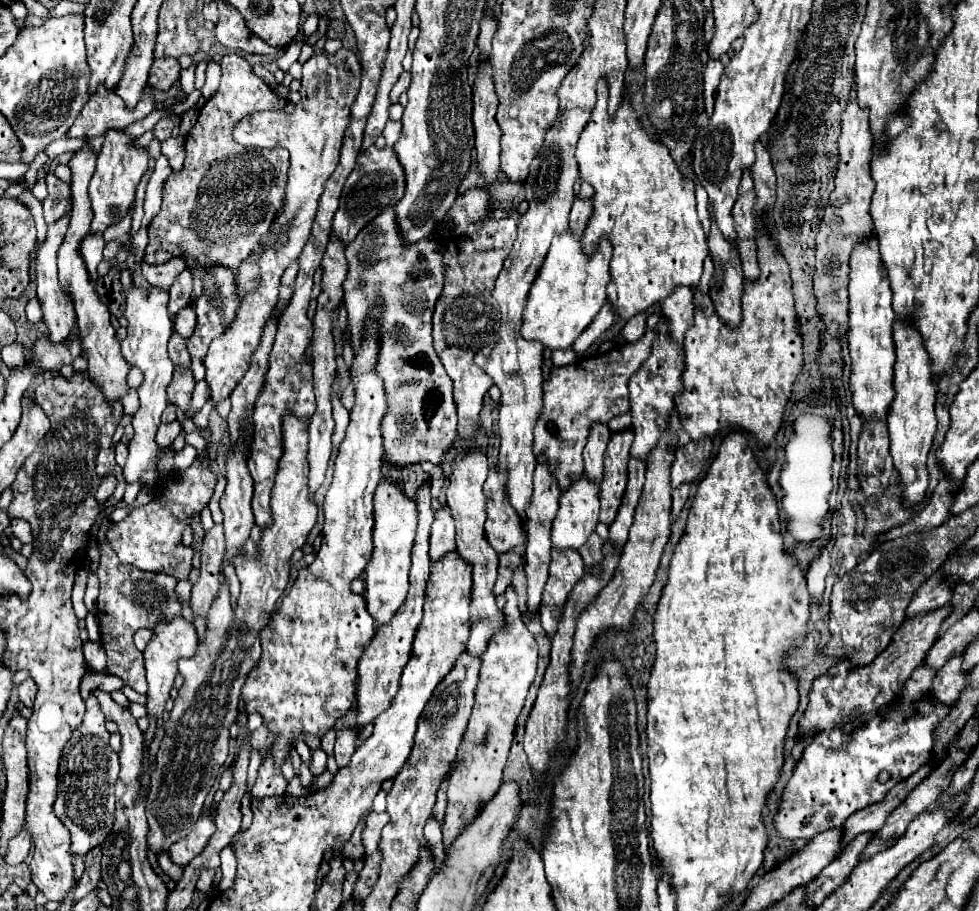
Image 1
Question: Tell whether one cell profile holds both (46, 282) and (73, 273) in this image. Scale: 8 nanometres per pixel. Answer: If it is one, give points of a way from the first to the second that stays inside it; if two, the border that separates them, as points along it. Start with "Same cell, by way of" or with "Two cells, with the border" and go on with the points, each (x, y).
Two cells, with the border (71, 205), (70, 223), (63, 244), (58, 250), (58, 276), (60, 277), (63, 289), (66, 289), (69, 296), (71, 296), (77, 327)

